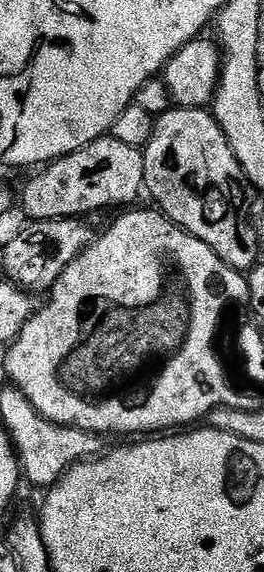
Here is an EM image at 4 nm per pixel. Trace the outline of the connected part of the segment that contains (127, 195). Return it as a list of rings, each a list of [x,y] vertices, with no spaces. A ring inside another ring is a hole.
[[[109,134],[84,146],[79,152],[45,165],[34,174],[22,196],[20,192],[20,208],[22,204],[31,221],[63,220],[69,216],[86,218],[89,212],[97,208],[114,208],[117,204],[133,205],[130,203],[138,195],[143,195],[146,182],[142,152],[132,146],[124,146],[124,142],[116,142]]]

